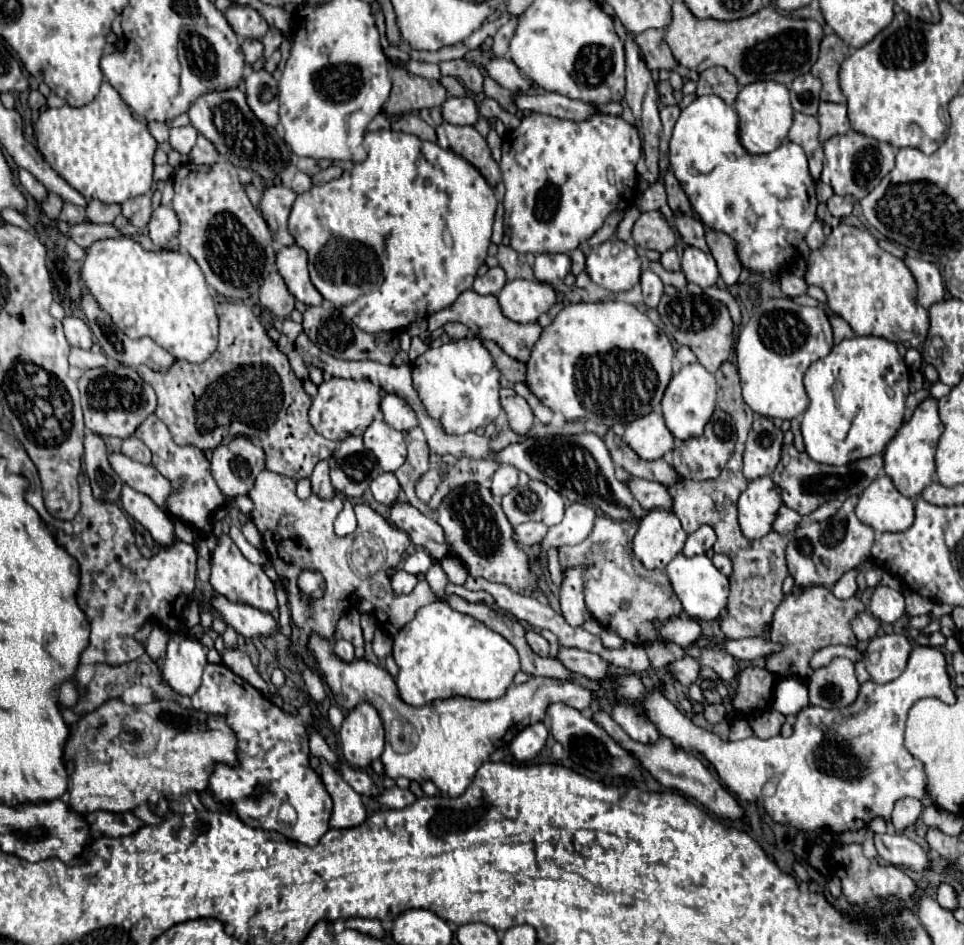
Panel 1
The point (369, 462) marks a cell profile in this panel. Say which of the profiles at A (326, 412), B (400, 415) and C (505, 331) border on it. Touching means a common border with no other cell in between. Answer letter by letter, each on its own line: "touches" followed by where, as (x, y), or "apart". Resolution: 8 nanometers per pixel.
A: touches (349, 435)
B: apart
C: apart

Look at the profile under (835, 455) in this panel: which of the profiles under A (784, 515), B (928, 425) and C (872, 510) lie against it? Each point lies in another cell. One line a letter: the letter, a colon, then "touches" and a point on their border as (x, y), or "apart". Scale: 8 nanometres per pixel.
A: apart
B: touches (892, 438)
C: apart

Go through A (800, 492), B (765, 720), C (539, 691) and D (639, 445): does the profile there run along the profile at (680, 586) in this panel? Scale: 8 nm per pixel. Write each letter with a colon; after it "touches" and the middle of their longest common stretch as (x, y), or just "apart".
A: apart
B: apart
C: apart
D: apart

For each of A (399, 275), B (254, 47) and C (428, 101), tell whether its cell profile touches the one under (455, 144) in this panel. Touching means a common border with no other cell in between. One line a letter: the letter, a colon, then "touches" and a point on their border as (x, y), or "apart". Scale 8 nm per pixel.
A: touches (474, 166)
B: apart
C: apart

